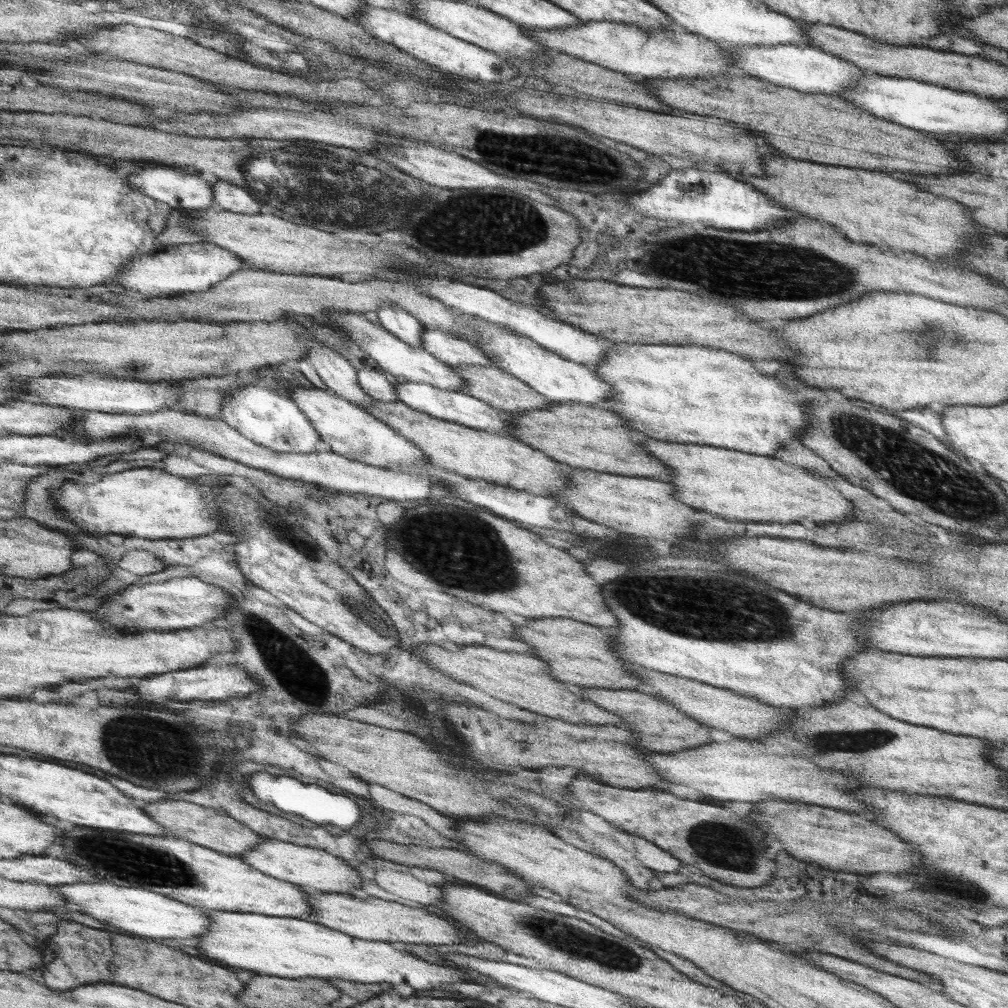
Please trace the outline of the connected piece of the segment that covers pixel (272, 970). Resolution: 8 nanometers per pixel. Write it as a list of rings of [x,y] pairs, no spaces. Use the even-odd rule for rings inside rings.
[[[218,911],[212,912],[212,922],[213,928],[202,937],[197,938],[201,939],[201,944],[196,944],[198,950],[201,954],[205,954],[208,960],[218,962],[220,964],[228,964],[228,966],[240,966],[240,968],[246,968],[246,970],[256,970],[260,974],[264,975],[274,975],[282,978],[297,979],[300,977],[314,977],[321,979],[342,979],[347,981],[354,982],[363,982],[363,983],[375,983],[375,982],[390,982],[394,984],[410,984],[415,990],[428,990],[428,988],[438,988],[438,986],[450,986],[450,984],[456,984],[456,982],[468,982],[471,980],[470,974],[466,969],[461,969],[454,965],[443,964],[441,962],[430,962],[414,956],[414,953],[408,951],[396,950],[392,944],[389,944],[385,941],[368,941],[367,939],[355,938],[354,935],[345,934],[343,931],[333,930],[331,927],[324,926],[320,923],[310,922],[306,919],[292,918],[292,917],[281,917],[281,916],[268,916],[264,914],[255,914],[255,913],[238,913],[238,912],[229,912],[229,911]]]

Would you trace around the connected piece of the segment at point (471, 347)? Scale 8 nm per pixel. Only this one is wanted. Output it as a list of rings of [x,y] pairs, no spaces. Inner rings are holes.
[[[424,328],[420,348],[454,367],[458,364],[493,366],[492,359],[480,347],[462,337],[438,329]]]

